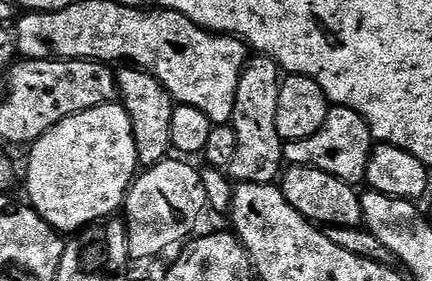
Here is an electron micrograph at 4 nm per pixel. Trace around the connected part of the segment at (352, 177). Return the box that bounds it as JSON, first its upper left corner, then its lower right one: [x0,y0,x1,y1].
[284,106,373,186]

